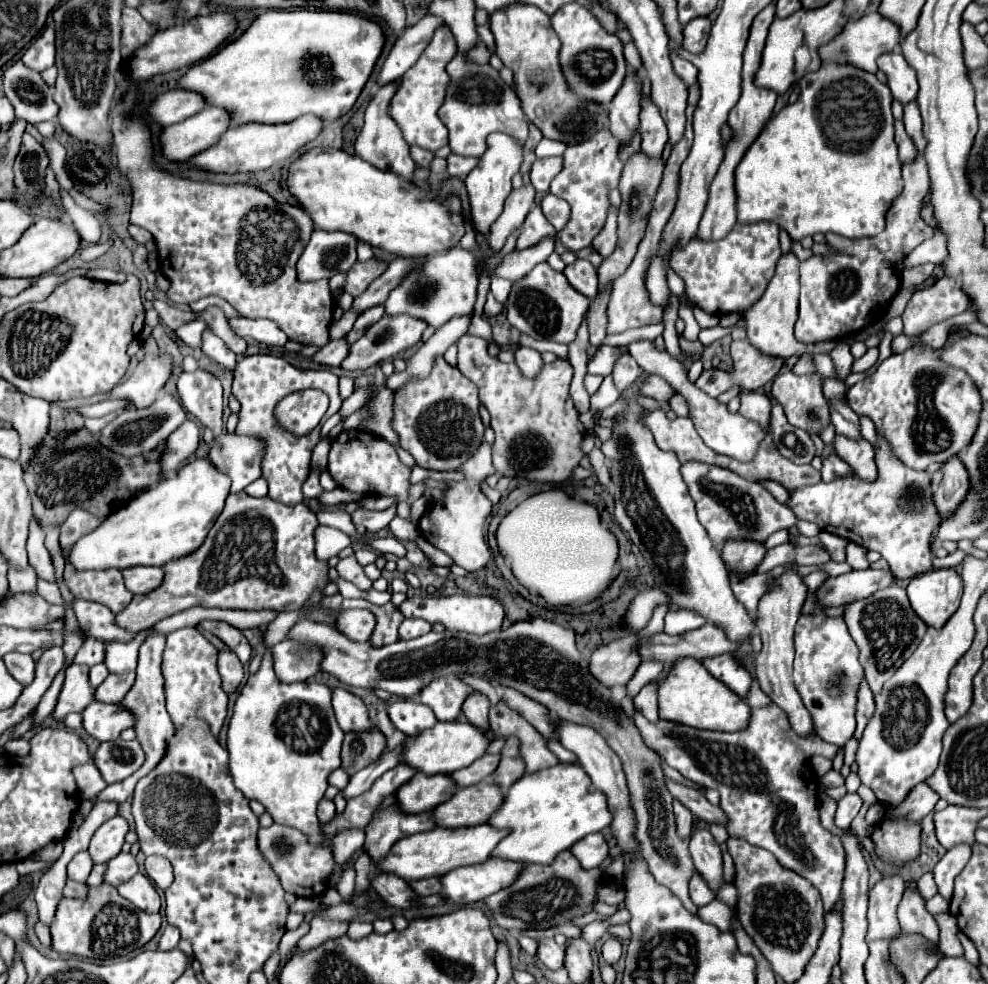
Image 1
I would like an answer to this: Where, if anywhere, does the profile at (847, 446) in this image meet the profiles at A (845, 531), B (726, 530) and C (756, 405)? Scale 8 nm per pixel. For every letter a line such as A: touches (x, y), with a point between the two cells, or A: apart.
A: touches (875, 468)
B: apart
C: apart

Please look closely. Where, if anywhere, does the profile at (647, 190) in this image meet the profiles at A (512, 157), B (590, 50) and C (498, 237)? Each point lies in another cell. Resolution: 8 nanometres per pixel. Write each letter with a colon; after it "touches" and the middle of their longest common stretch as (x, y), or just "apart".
A: apart
B: apart
C: apart

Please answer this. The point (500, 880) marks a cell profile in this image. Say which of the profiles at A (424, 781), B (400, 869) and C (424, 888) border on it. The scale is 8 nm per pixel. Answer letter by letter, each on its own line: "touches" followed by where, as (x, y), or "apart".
A: apart
B: touches (465, 865)
C: touches (441, 884)

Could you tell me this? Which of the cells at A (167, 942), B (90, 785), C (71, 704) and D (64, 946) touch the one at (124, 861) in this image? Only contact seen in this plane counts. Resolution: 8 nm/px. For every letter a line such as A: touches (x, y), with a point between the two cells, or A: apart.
A: apart
B: apart
C: apart
D: touches (110, 884)

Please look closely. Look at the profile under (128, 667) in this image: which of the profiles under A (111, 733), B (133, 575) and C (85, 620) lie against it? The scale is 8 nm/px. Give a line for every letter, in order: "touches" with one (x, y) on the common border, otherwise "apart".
A: touches (105, 702)
B: apart
C: touches (122, 642)

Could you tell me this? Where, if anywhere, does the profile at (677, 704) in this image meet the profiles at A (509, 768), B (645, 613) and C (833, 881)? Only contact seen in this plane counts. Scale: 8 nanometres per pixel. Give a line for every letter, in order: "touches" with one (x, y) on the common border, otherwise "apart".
A: apart
B: apart
C: touches (706, 728)

